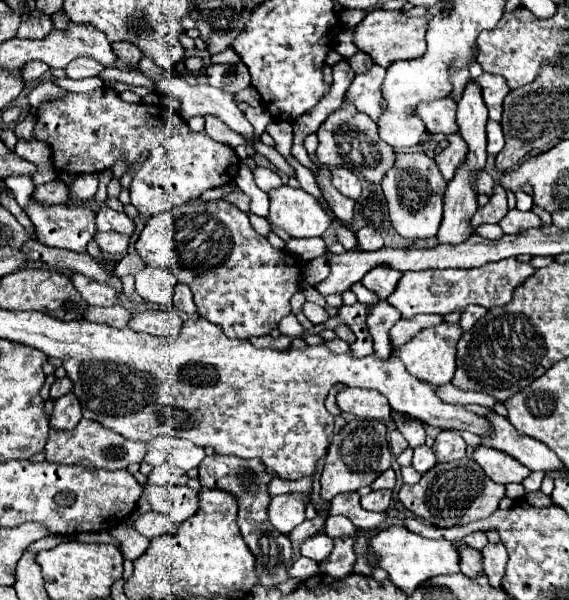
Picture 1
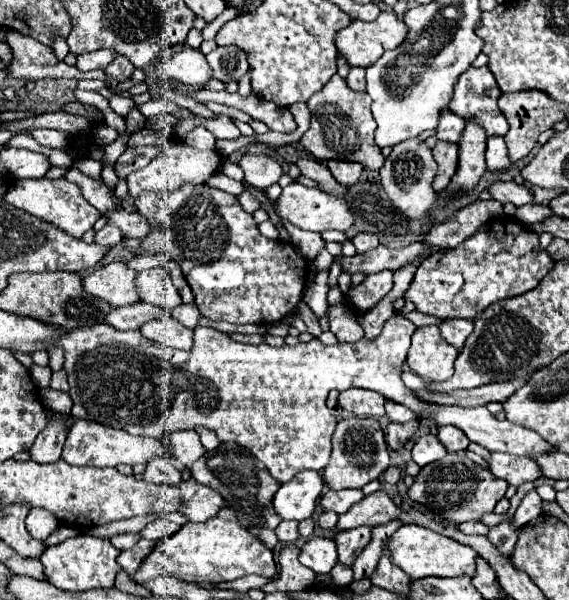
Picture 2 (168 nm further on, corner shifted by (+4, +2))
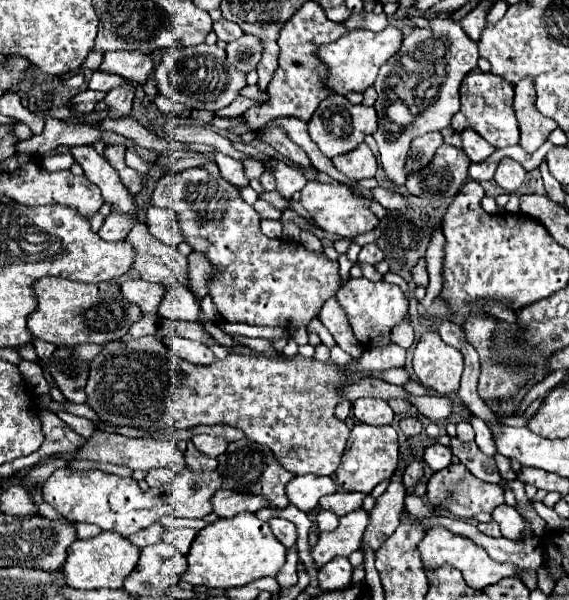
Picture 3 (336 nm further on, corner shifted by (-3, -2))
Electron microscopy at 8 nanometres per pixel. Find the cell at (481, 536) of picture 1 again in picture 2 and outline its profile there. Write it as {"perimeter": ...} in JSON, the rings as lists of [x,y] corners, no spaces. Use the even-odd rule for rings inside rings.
{"perimeter":[[[464,522],[458,526],[458,530],[462,530],[464,534],[488,534],[488,528],[482,522]]]}

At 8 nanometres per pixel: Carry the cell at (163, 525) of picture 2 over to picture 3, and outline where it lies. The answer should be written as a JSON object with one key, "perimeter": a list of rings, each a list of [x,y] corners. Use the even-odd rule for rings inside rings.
{"perimeter":[[[165,528],[163,542],[173,544],[181,554],[187,554],[195,536],[197,536],[197,530],[193,528]]]}

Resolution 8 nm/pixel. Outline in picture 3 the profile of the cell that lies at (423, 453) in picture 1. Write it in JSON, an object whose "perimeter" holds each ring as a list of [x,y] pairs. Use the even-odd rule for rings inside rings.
{"perimeter":[[[431,444],[425,448],[425,454],[423,454],[423,460],[425,464],[431,468],[431,470],[443,470],[445,466],[451,464],[451,450],[447,446],[441,446],[441,444]]]}

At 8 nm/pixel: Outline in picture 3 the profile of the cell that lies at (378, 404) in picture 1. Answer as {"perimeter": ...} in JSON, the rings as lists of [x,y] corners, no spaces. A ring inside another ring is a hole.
{"perimeter":[[[359,398],[357,402],[353,402],[353,416],[359,422],[371,424],[371,426],[393,424],[393,420],[395,420],[393,410],[381,398]]]}

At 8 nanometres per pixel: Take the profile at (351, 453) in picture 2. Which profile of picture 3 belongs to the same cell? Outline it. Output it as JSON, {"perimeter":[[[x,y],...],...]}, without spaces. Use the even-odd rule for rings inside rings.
{"perimeter":[[[355,424],[351,428],[347,448],[341,458],[341,466],[335,472],[335,480],[343,490],[369,494],[379,482],[393,476],[397,468],[397,456],[399,456],[399,442],[397,442],[397,432],[393,426]]]}

